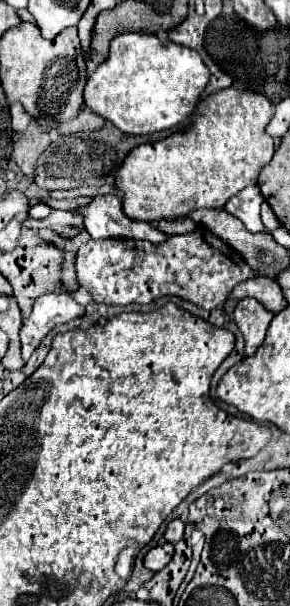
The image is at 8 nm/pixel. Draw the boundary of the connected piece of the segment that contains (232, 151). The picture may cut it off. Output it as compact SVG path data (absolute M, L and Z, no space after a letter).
M230 87L230 89L222 89L222 91L216 91L216 93L200 99L198 105L196 105L196 111L192 113L192 119L190 119L192 125L186 131L172 133L170 137L166 137L162 141L156 141L156 143L138 145L138 147L134 147L126 155L122 167L116 173L116 189L122 191L122 207L124 207L124 213L130 219L134 219L134 221L150 221L152 223L152 221L162 221L162 219L178 219L178 217L184 217L184 215L188 215L188 213L192 213L196 209L222 209L228 203L228 199L234 197L238 191L242 191L248 185L256 185L256 179L258 179L262 167L272 159L274 141L270 141L270 137L264 131L266 125L270 123L270 119L272 119L272 103L264 95L260 95L260 93L240 93L238 89L232 89Z

